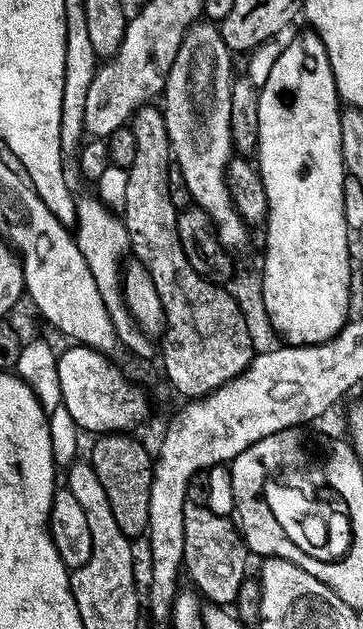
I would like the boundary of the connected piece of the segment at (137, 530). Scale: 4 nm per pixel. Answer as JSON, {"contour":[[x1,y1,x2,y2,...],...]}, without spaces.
{"contour":[[103,434,91,448,89,462,101,481,101,487,105,489,105,498,109,498,109,507,113,509,113,518,117,521,117,526,121,534,129,538,142,537,147,531,149,522,149,490,151,489,151,474,153,471,152,453,147,453,147,448,139,440,134,440,131,434]]}

